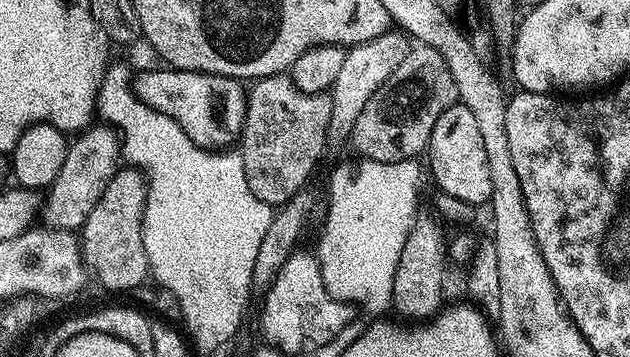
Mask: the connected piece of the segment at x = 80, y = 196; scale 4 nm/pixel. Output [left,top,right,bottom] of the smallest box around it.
[42,126,122,232]

